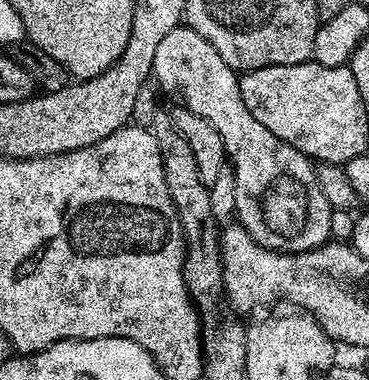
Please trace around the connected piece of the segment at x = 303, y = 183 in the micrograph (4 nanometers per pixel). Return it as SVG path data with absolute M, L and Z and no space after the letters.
M189 26L168 30L160 38L160 46L156 46L152 76L157 87L163 93L166 91L177 107L200 114L224 138L228 164L234 169L234 216L257 244L277 252L306 252L331 239L332 209L318 181L315 165L305 152L276 138L268 126L260 126L248 114L238 85L239 73L216 54L212 42L200 38Z

